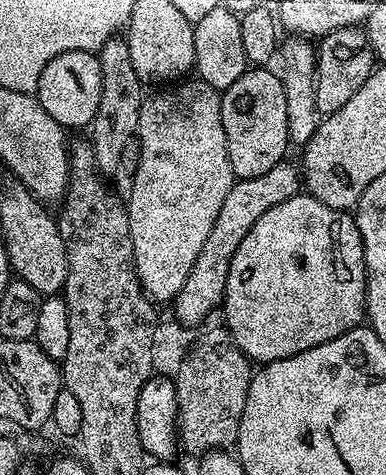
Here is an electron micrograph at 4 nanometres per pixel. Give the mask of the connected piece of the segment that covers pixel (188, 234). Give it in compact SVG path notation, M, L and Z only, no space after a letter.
M191 79L164 87L156 91L159 92L156 96L148 95L139 109L137 139L140 160L134 182L129 186L126 205L130 236L133 238L135 271L144 292L159 304L172 301L185 284L192 272L193 262L216 222L221 204L235 181L229 166L224 124L221 122L220 93L203 80Z

